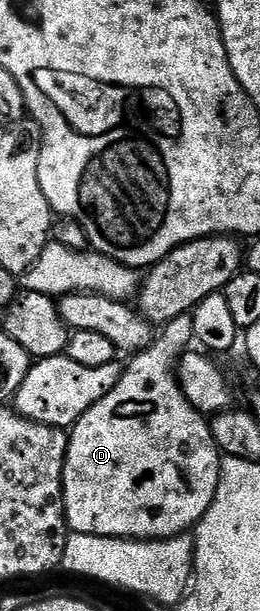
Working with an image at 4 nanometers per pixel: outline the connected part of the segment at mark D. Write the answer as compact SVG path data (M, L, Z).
M193 314L173 317L173 321L162 324L161 330L151 340L151 344L144 351L138 352L130 364L124 366L123 375L117 385L97 405L93 405L70 428L67 440L67 456L63 470L63 512L67 518L68 528L76 535L96 535L97 537L113 537L114 539L172 539L175 535L190 532L199 518L207 512L213 497L217 493L219 484L219 464L221 452L211 432L211 424L202 411L198 411L189 400L179 384L177 368L179 358L188 350L189 344L195 339L193 329Z

